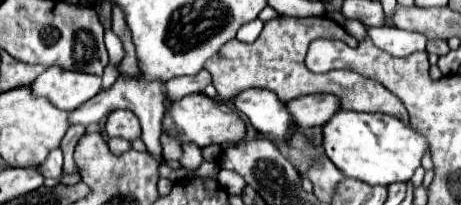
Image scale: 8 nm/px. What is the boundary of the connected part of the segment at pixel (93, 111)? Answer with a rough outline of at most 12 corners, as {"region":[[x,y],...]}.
{"region":[[140,75],[118,81],[70,113],[92,125],[114,109],[140,119],[148,153],[160,159],[164,83]]}

